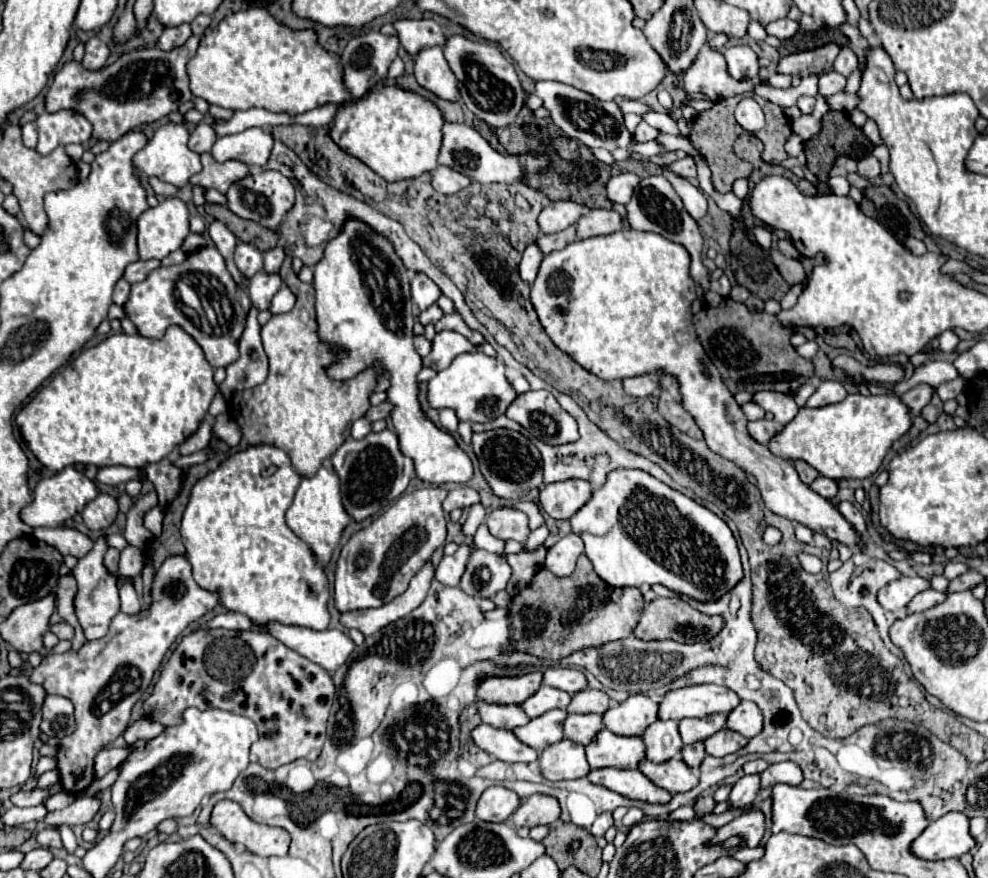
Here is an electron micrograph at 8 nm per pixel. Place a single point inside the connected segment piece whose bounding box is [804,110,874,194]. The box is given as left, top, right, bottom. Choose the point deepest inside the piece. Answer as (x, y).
(838, 135)

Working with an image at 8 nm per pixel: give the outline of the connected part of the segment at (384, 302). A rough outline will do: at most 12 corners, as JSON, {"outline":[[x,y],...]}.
{"outline":[[346,218],[314,266],[348,380],[378,358],[400,450],[430,484],[472,460],[422,410],[416,304],[394,244]]}

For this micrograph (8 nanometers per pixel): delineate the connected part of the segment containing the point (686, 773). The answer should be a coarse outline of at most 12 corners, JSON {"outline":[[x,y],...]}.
{"outline":[[644,758],[638,768],[670,794],[688,792],[698,784],[680,758],[660,764]]}

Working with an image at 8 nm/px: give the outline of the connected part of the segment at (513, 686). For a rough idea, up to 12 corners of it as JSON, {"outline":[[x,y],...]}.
{"outline":[[542,672],[486,676],[476,694],[488,702],[520,704],[536,692]]}

